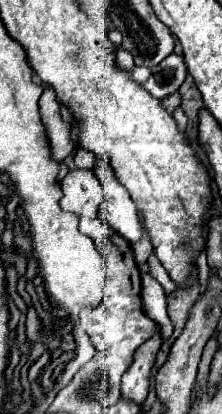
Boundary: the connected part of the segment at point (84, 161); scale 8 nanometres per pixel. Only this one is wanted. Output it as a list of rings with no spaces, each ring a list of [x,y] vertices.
[[[82,148],[76,150],[76,158],[74,158],[74,162],[76,162],[76,168],[80,168],[80,170],[86,170],[86,168],[94,170],[94,168],[96,168],[96,160],[94,160],[94,156],[90,156],[90,152],[86,152],[86,150],[82,150]]]

